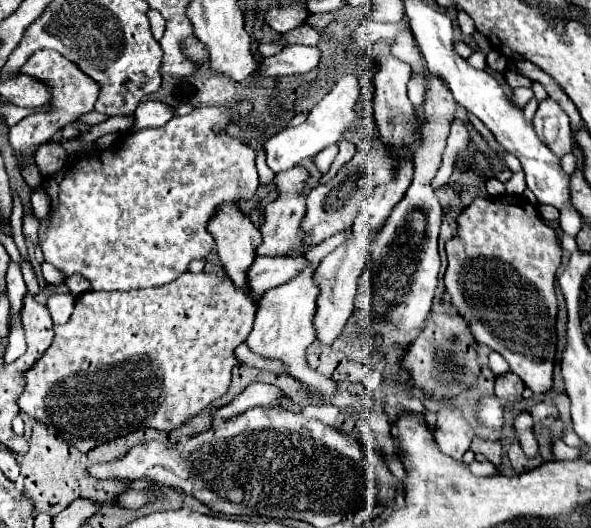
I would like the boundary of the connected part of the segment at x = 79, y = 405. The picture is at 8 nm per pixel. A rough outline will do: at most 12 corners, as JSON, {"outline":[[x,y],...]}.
{"outline":[[226,277],[88,291],[20,411],[84,453],[228,391]]}

